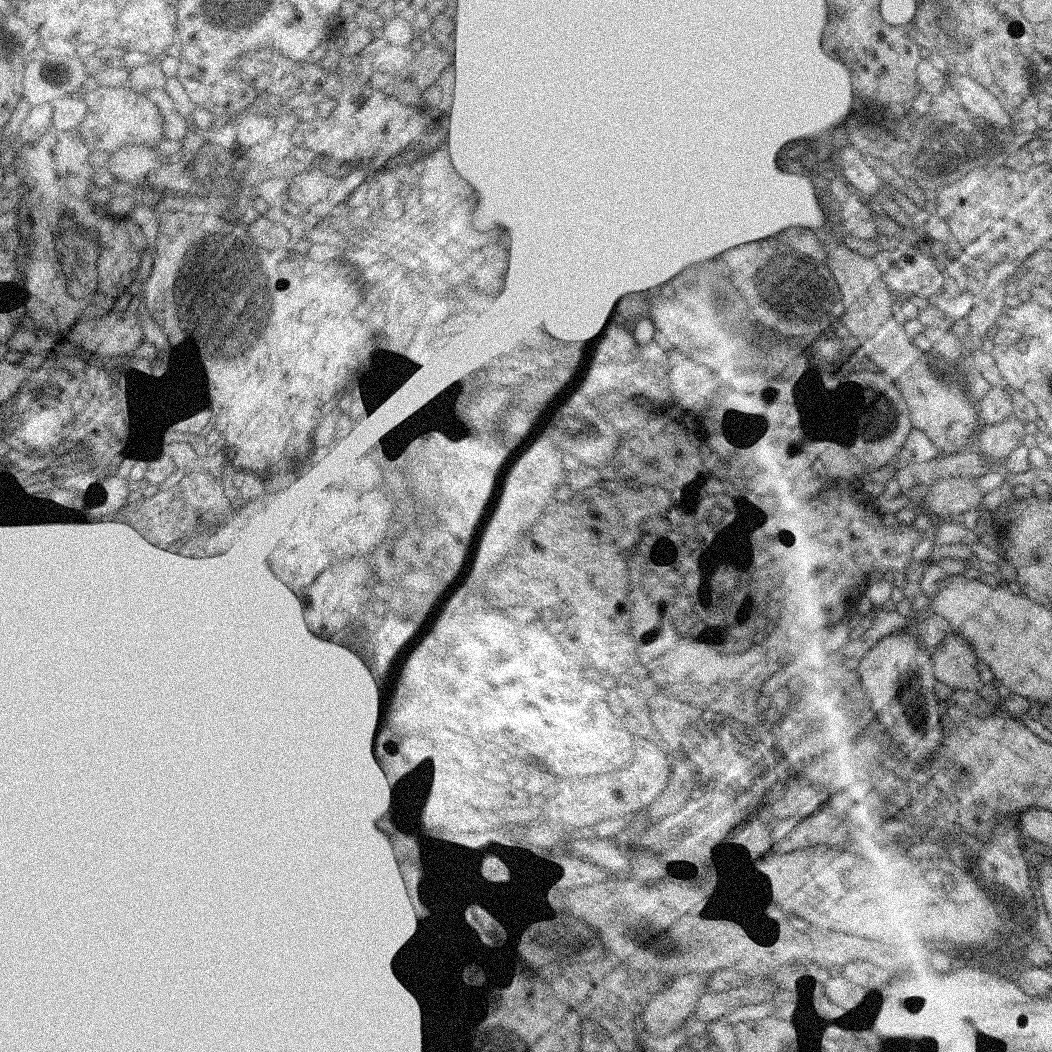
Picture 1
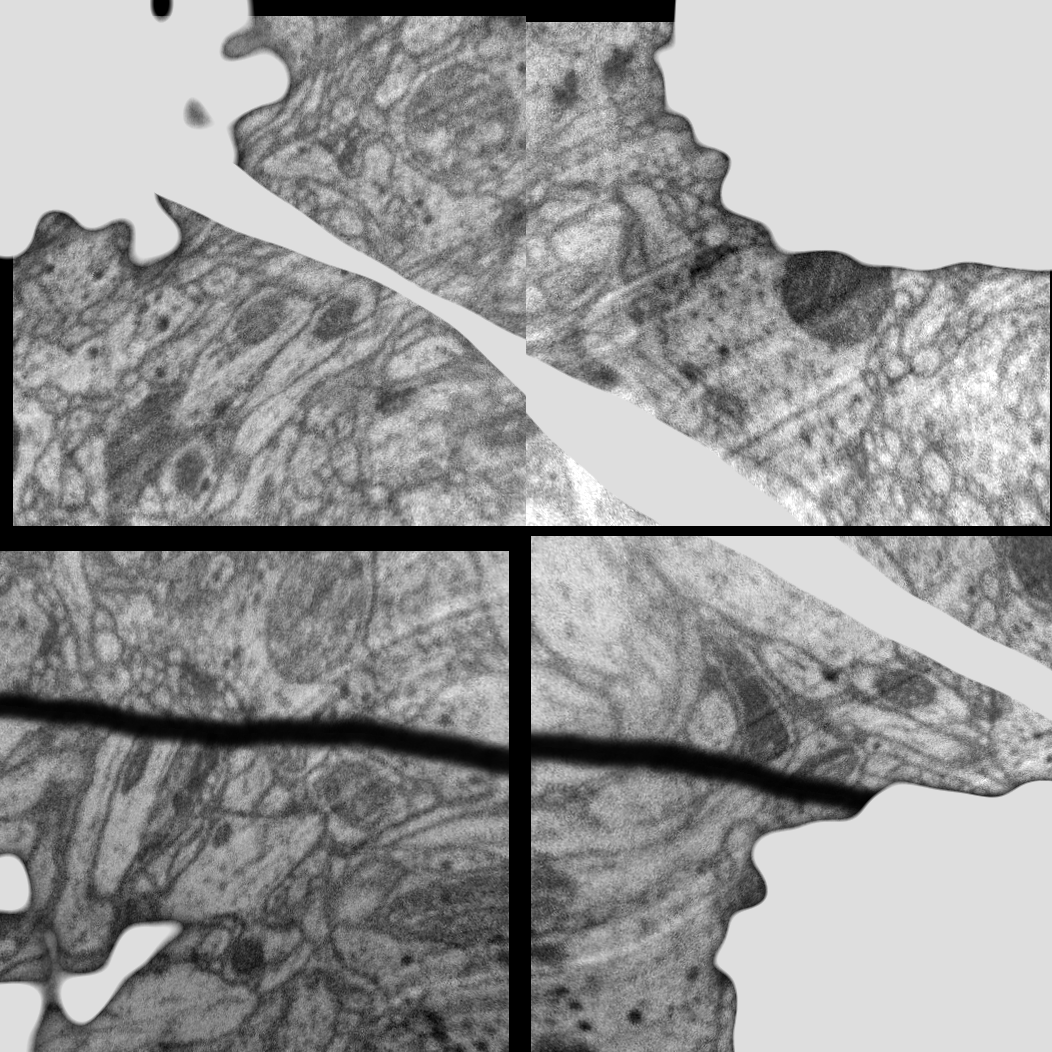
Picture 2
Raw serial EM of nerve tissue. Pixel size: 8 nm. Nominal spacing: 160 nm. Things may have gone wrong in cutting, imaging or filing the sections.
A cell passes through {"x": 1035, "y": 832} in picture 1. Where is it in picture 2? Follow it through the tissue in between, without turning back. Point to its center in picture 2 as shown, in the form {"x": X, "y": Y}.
{"x": 10, "y": 840}

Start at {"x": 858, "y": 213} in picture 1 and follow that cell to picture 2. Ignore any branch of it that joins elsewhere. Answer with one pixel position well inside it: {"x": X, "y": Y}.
{"x": 220, "y": 280}

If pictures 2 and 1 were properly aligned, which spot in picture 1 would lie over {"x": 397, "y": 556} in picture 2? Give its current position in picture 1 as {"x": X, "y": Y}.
{"x": 611, "y": 541}

